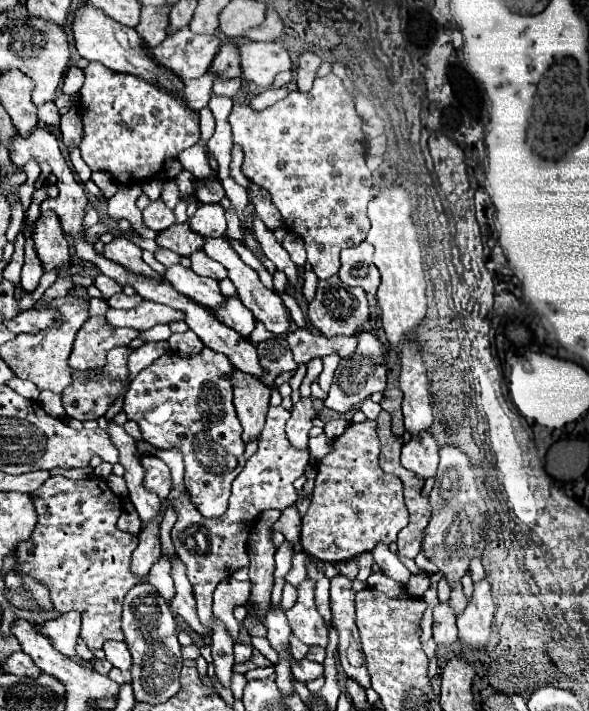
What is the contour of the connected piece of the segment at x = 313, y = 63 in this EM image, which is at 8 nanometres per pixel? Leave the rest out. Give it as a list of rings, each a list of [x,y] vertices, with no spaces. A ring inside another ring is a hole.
[[[302,53],[300,55],[300,59],[298,59],[298,77],[296,77],[296,83],[298,83],[300,91],[308,91],[312,87],[320,63],[322,63],[322,59],[314,53]]]

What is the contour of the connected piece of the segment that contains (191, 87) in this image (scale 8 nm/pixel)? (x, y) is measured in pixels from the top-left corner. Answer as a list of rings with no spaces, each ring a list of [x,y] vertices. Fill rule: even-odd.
[[[206,75],[198,81],[184,81],[186,83],[186,99],[192,109],[200,111],[202,107],[208,105],[210,95],[212,95],[212,81],[214,81],[214,77],[210,77],[210,75]]]

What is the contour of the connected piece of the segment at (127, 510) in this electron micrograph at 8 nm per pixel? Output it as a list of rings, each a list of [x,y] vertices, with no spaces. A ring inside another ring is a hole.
[[[130,501],[124,503],[124,513],[122,513],[122,517],[118,521],[120,521],[118,523],[120,529],[130,531],[132,535],[140,533],[140,517],[138,517],[138,513],[136,513],[136,509],[134,509],[134,505]]]

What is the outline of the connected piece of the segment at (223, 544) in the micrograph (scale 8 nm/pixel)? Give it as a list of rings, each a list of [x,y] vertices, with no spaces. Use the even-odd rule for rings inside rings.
[[[270,407],[264,431],[258,439],[258,451],[246,461],[246,467],[238,473],[238,477],[232,483],[232,495],[228,503],[228,513],[222,517],[212,517],[204,519],[194,505],[190,503],[188,497],[178,497],[178,493],[172,489],[170,491],[170,501],[174,503],[178,511],[178,521],[172,527],[172,543],[176,547],[178,557],[182,557],[186,565],[186,575],[190,579],[194,599],[196,599],[196,613],[200,623],[208,629],[208,633],[196,633],[200,639],[210,639],[212,637],[212,593],[216,585],[230,577],[230,573],[249,567],[247,552],[248,535],[250,529],[254,527],[258,515],[264,509],[278,507],[280,511],[286,509],[288,505],[294,505],[298,499],[298,493],[294,489],[294,481],[304,473],[308,465],[308,451],[296,451],[284,433],[284,425],[290,417],[290,411],[284,407]],[[196,533],[204,535],[206,543],[196,541]]]

